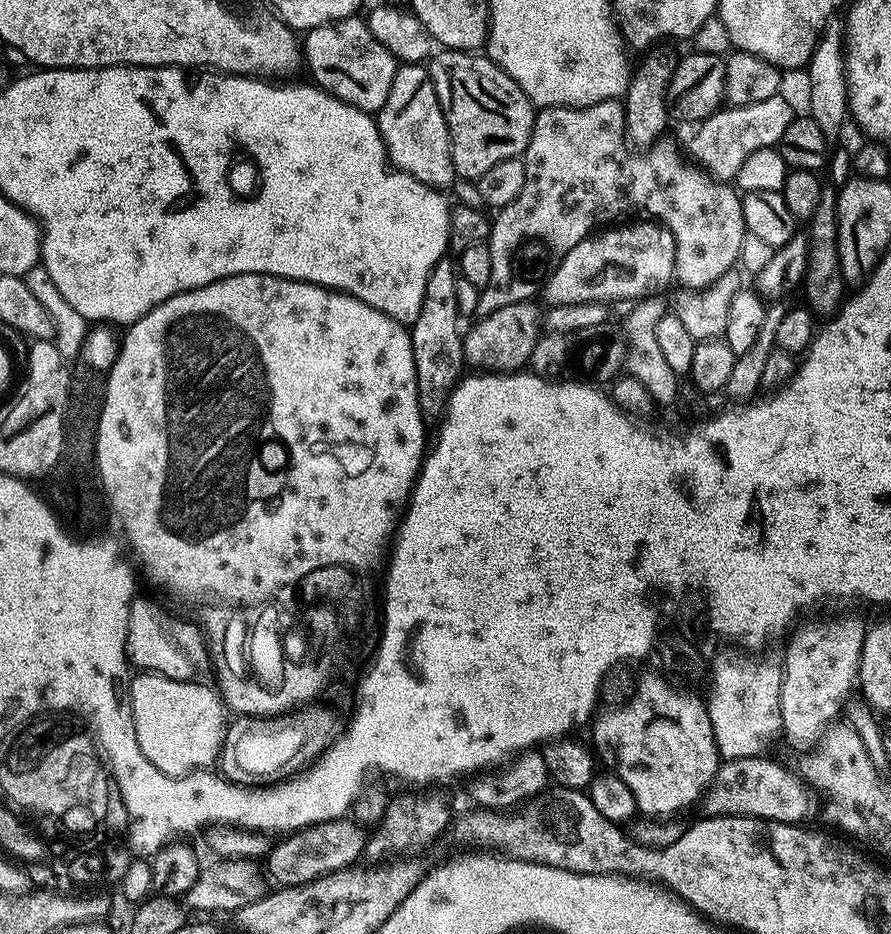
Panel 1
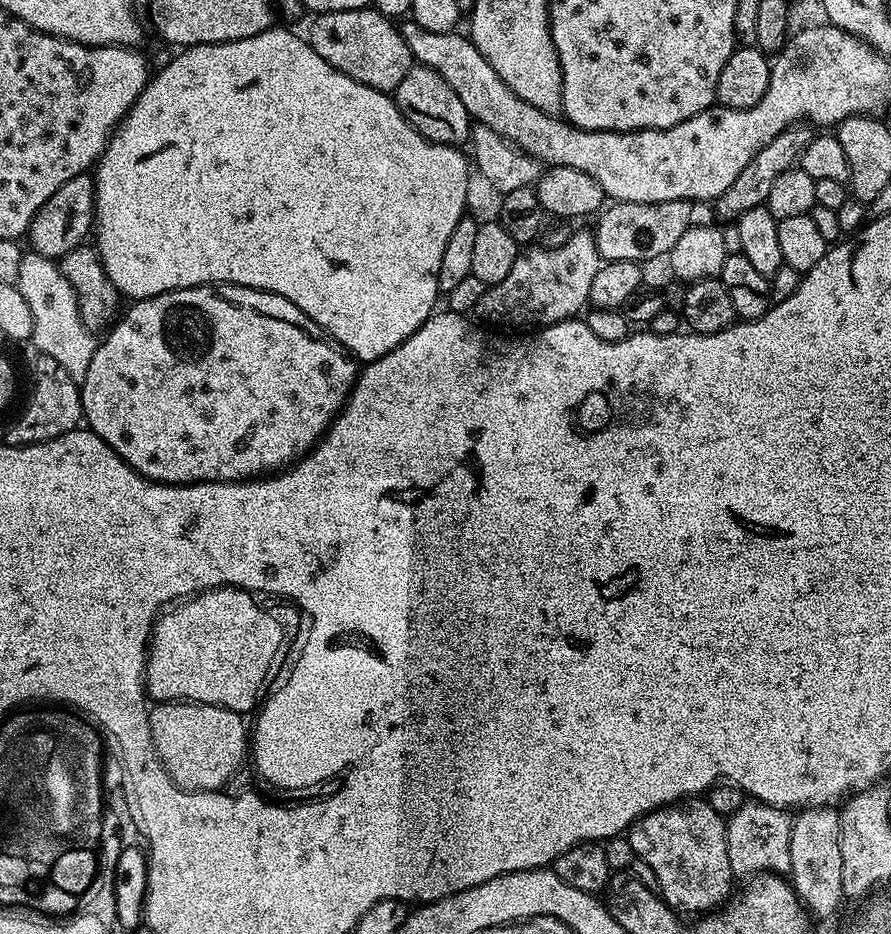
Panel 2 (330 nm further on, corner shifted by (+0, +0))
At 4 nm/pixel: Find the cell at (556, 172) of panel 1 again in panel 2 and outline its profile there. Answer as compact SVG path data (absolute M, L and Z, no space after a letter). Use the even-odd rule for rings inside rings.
M591 231L576 232L561 248L536 247L521 251L514 266L510 266L510 274L482 294L474 312L485 320L485 325L536 330L573 319L579 313L576 311L589 303L590 286L594 286L594 274L598 274L602 263L595 235Z

